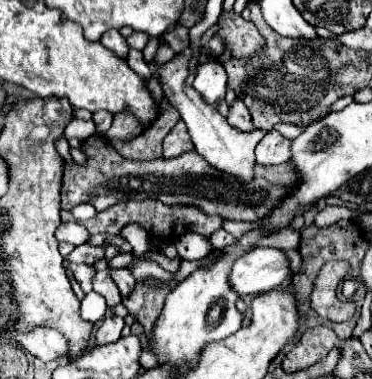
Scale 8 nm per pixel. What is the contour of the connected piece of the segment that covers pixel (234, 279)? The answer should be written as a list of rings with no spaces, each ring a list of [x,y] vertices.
[[[257,247],[249,255],[237,259],[231,271],[231,283],[239,295],[265,293],[287,279],[291,279],[289,257],[285,251],[269,247]]]

